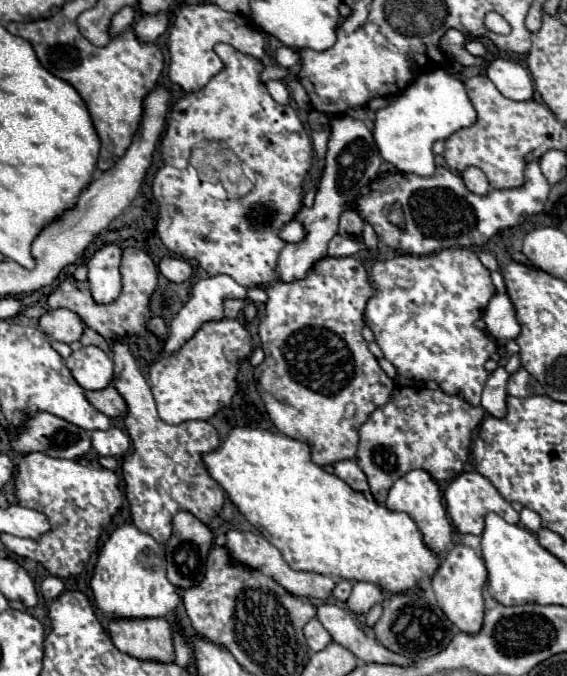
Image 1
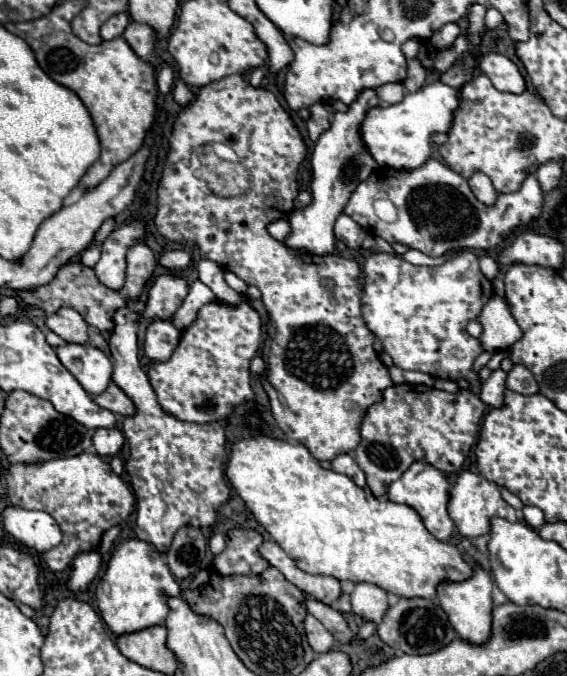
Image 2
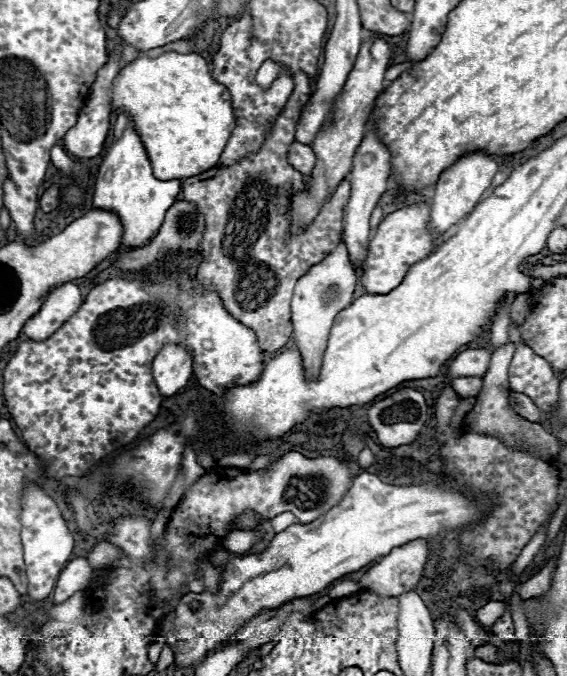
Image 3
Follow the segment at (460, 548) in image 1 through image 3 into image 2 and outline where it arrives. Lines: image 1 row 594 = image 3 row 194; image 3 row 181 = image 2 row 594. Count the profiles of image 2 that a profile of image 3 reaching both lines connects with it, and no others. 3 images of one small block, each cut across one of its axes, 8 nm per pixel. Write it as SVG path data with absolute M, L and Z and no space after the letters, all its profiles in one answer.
M480 566L474 568L474 576L464 582L442 582L438 586L438 600L442 610L448 614L450 624L460 634L462 640L472 640L472 644L480 644L480 640L488 640L488 628L492 628L492 588L494 582Z

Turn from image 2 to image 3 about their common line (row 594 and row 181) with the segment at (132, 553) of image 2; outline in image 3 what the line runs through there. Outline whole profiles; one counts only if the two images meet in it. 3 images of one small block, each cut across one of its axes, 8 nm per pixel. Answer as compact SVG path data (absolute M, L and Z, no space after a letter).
M128 122L122 136L110 144L100 164L96 186L94 186L94 208L116 212L124 226L124 244L140 246L154 232L160 230L166 210L176 202L178 194L180 194L180 182L158 180L152 174L148 152L134 128L134 122Z

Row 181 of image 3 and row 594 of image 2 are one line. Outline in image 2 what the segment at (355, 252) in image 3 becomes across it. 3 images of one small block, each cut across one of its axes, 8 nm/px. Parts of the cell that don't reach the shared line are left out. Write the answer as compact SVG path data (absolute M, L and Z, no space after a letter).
M356 584L350 600L352 612L374 624L380 624L384 612L388 610L388 594L374 584Z

